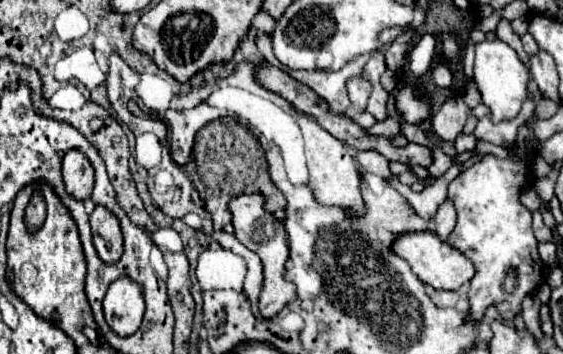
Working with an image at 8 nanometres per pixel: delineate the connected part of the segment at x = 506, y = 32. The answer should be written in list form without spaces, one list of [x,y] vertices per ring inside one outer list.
[[[500,19],[500,23],[498,23],[498,29],[496,29],[496,35],[502,39],[502,41],[506,41],[518,55],[520,55],[520,59],[522,59],[522,63],[530,69],[530,57],[526,55],[526,51],[522,49],[522,43],[520,43],[520,37],[512,31],[512,27],[510,27],[510,23],[506,21],[506,19]]]

